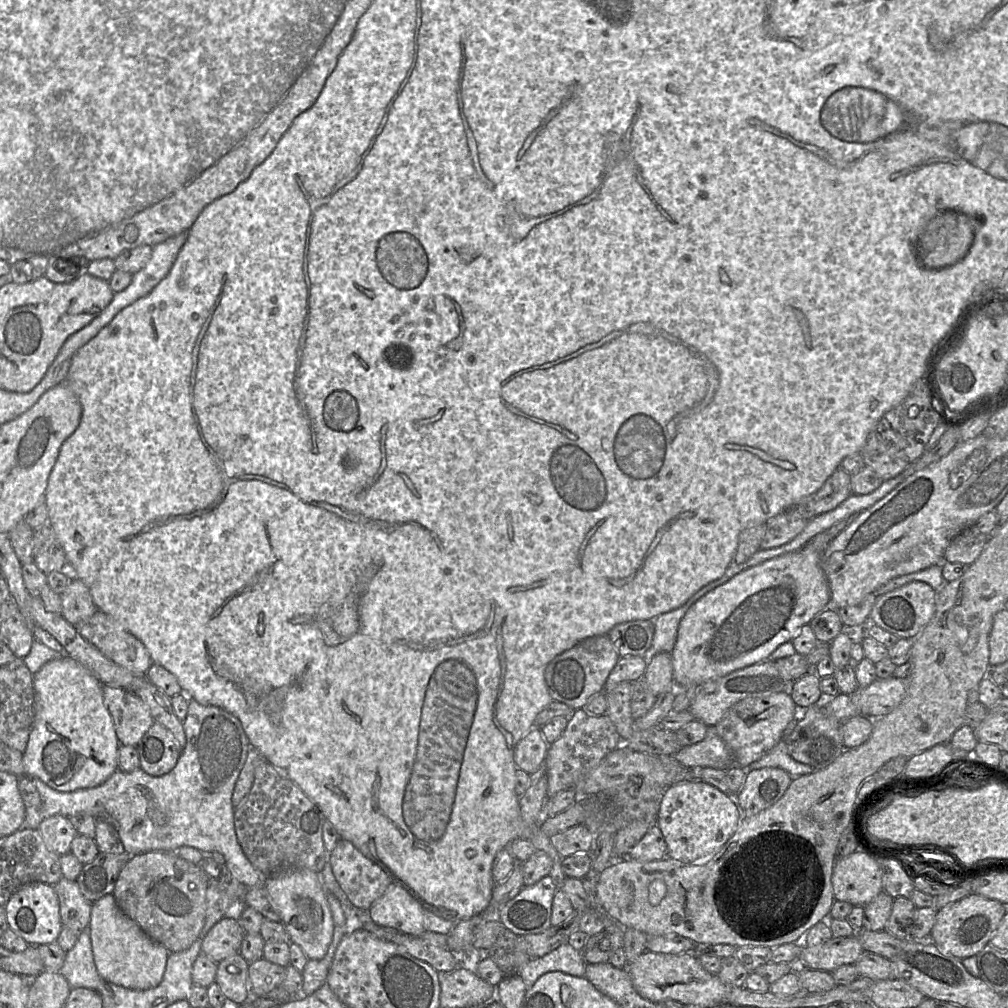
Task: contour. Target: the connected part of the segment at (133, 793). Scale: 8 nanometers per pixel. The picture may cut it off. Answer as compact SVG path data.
M189 699L183 728L186 745L176 766L162 776L149 775L140 767L132 772L117 769L101 785L71 792L56 791L33 777L41 796L40 814L48 818L86 813L103 820L116 829L129 855L176 852L182 846L196 848L204 855L220 852L233 878L248 888L262 886L263 879L244 854L234 826L232 795L250 750L243 727L227 711Z

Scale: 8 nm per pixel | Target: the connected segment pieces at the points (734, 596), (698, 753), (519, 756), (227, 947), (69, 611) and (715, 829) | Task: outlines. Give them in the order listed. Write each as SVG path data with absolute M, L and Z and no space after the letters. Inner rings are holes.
M807 542L806 545L801 547L799 550L774 557L740 572L725 584L720 585L705 594L687 610L679 623L676 642L672 652L670 653L673 665L674 687L701 685L711 679L723 677L733 671L768 660L771 653L774 652L778 646L792 641L802 626L809 624L817 614L830 606L829 585L820 564L823 551L816 550L813 546L814 545Z
M715 726L708 727L702 741L682 747L674 758L688 769L710 767L728 770L733 764L733 755L717 734Z
M533 727L516 745L514 760L517 769L528 774L536 772L544 764L549 744L543 737L540 728Z
M224 917L205 936L201 953L216 963L238 953L245 936L237 917Z
M76 577L72 578L60 597L61 614L73 626L88 619L97 611L89 589Z
M688 779L665 789L656 825L664 836L667 857L693 864L715 855L734 834L742 816L734 795L726 795L703 781Z

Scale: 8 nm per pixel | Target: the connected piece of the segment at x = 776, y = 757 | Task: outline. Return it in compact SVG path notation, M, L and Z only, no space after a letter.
M798 716L787 725L782 739L759 760L751 763L747 770L757 770L766 767L781 768L792 778L815 772L816 769L814 767L794 760L787 751L785 739L792 733L797 722Z

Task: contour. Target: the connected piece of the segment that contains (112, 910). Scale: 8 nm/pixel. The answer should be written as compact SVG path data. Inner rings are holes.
M107 894L92 904L89 929L94 963L104 980L131 990L148 990L160 984L170 952L146 935L136 922L121 911L113 894Z

